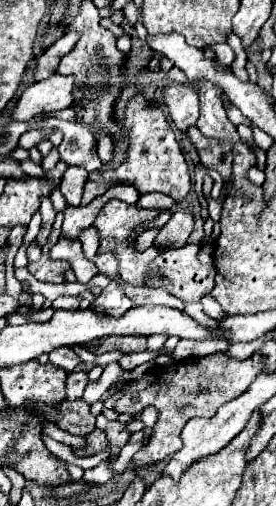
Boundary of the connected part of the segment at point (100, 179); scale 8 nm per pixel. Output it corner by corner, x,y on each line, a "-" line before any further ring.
134,97
126,109
126,119
124,119
124,131
128,133
130,139
130,149
126,161
114,169
114,171
102,171
102,173
90,173
86,185
84,185
84,195
82,195
82,205
88,205
92,199
98,195
106,193
108,187
112,187
116,181
132,181
138,193
166,193
174,199
184,199
190,189
190,175
188,175
188,165
184,161
184,155
180,151
180,145
176,141
176,135
164,117
162,109
148,103
144,97

